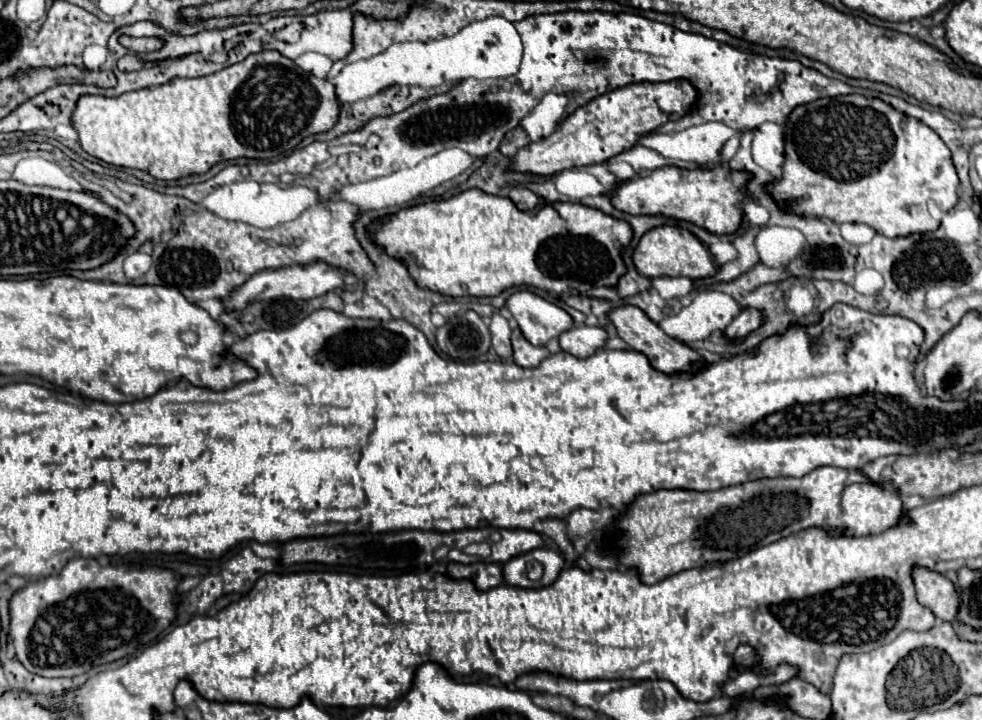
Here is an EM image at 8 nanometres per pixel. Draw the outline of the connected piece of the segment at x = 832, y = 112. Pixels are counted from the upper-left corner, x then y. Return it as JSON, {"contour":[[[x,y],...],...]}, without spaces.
{"contour":[[[847,94],[819,98],[793,108],[785,128],[783,176],[769,182],[767,192],[777,206],[783,206],[787,212],[797,216],[829,218],[835,224],[863,222],[879,234],[895,238],[911,232],[933,232],[939,228],[936,214],[941,210],[951,210],[957,204],[957,186],[959,178],[951,164],[951,152],[947,152],[947,146],[931,128],[897,112],[881,98]]]}

